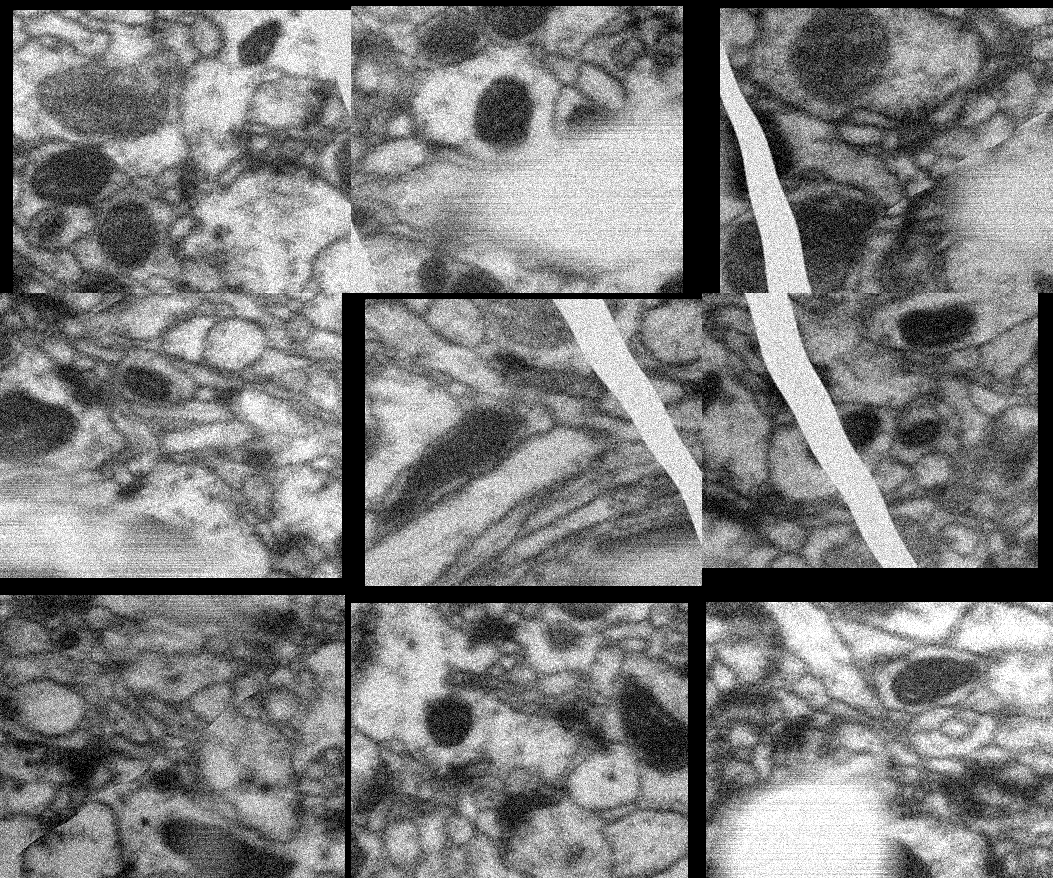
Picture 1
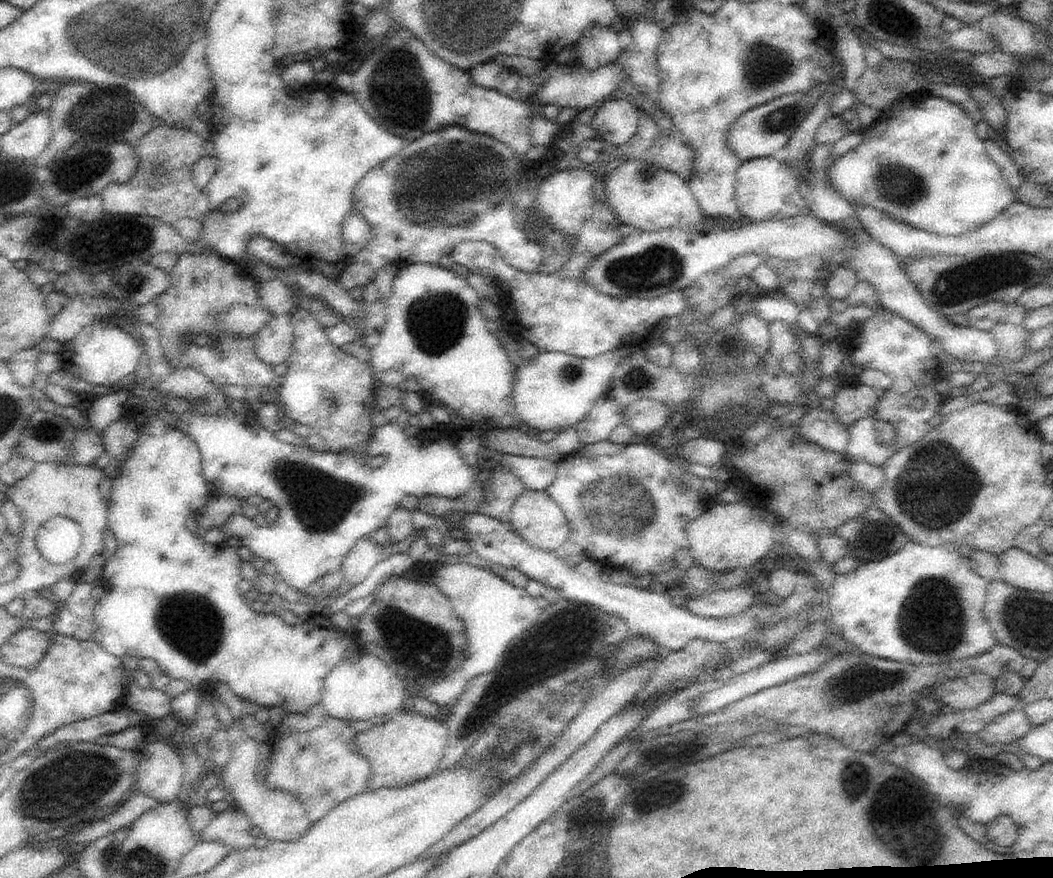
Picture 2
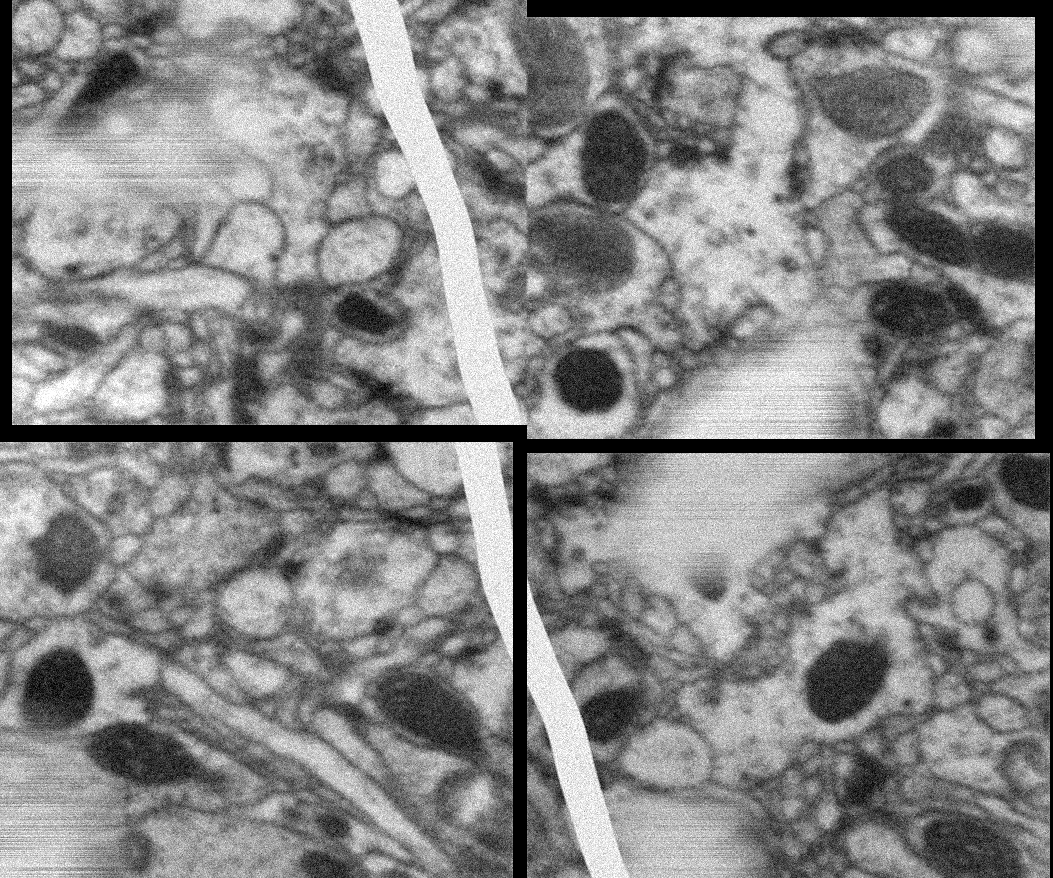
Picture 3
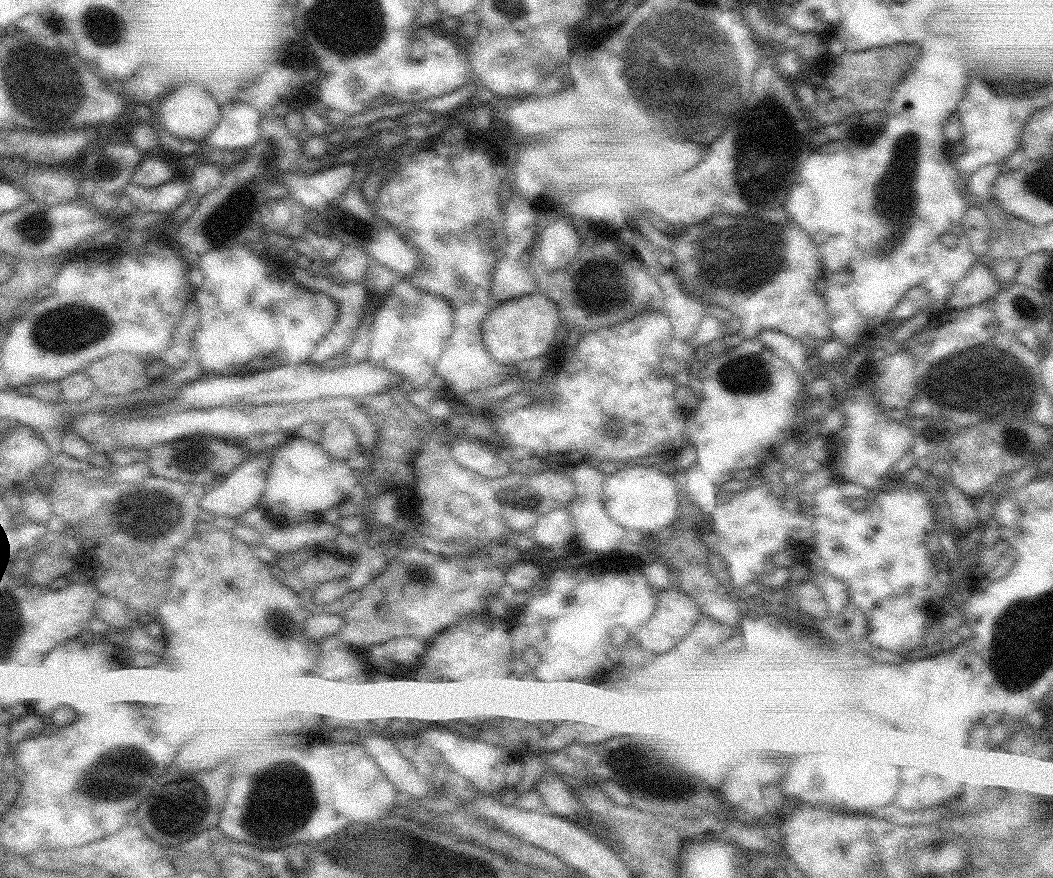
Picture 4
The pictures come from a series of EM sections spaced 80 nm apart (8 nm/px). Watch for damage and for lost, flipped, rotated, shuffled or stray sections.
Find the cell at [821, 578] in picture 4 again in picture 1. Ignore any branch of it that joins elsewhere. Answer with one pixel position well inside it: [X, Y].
[608, 661]

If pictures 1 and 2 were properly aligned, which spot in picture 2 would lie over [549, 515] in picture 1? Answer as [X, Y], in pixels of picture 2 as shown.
[624, 719]

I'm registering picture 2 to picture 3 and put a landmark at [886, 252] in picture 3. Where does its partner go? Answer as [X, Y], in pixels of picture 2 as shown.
[124, 186]

